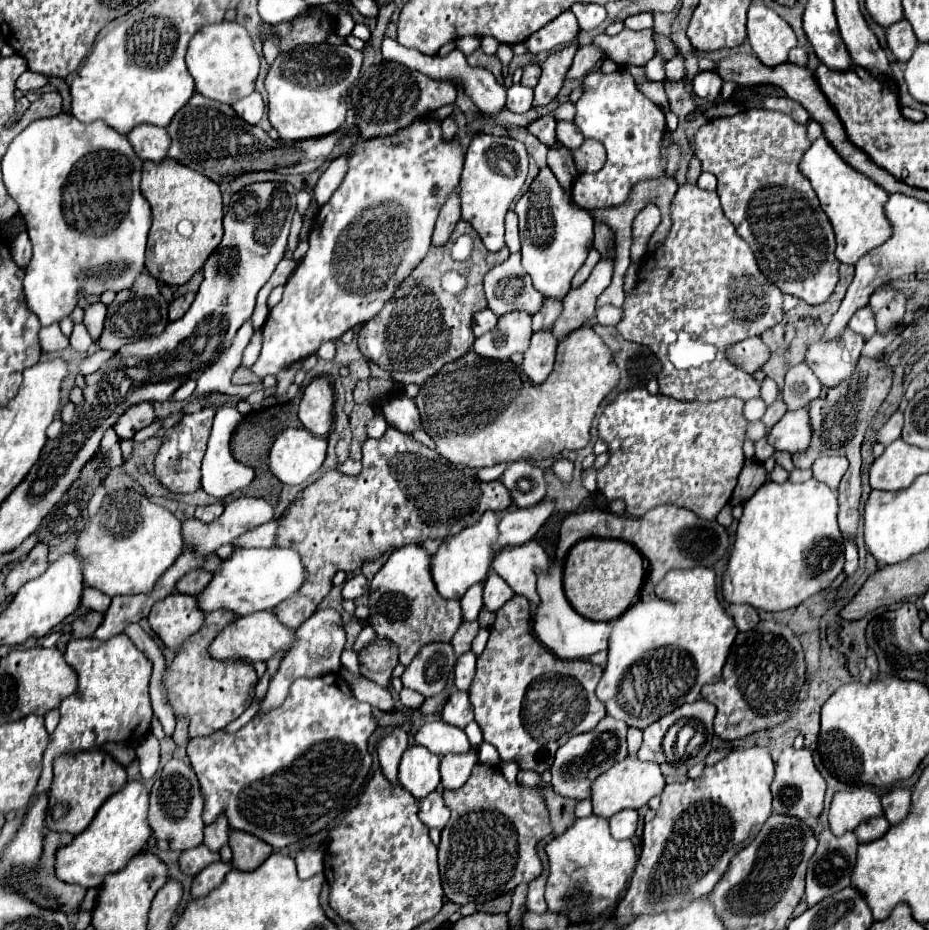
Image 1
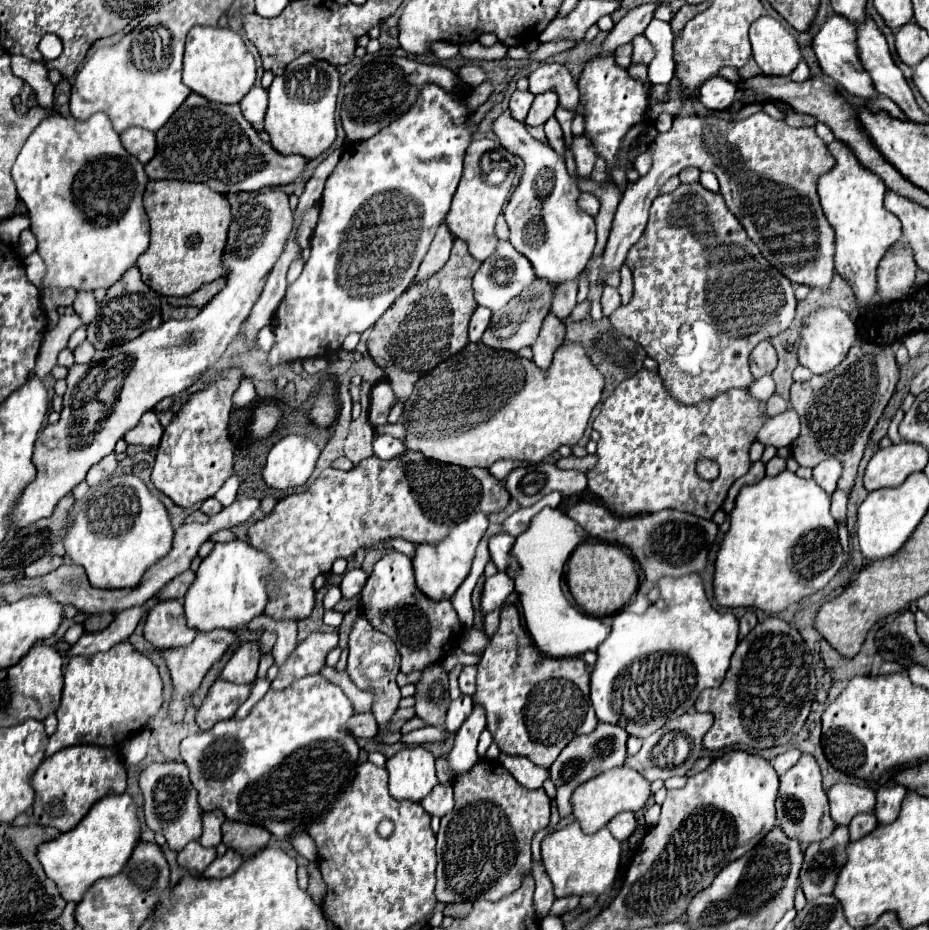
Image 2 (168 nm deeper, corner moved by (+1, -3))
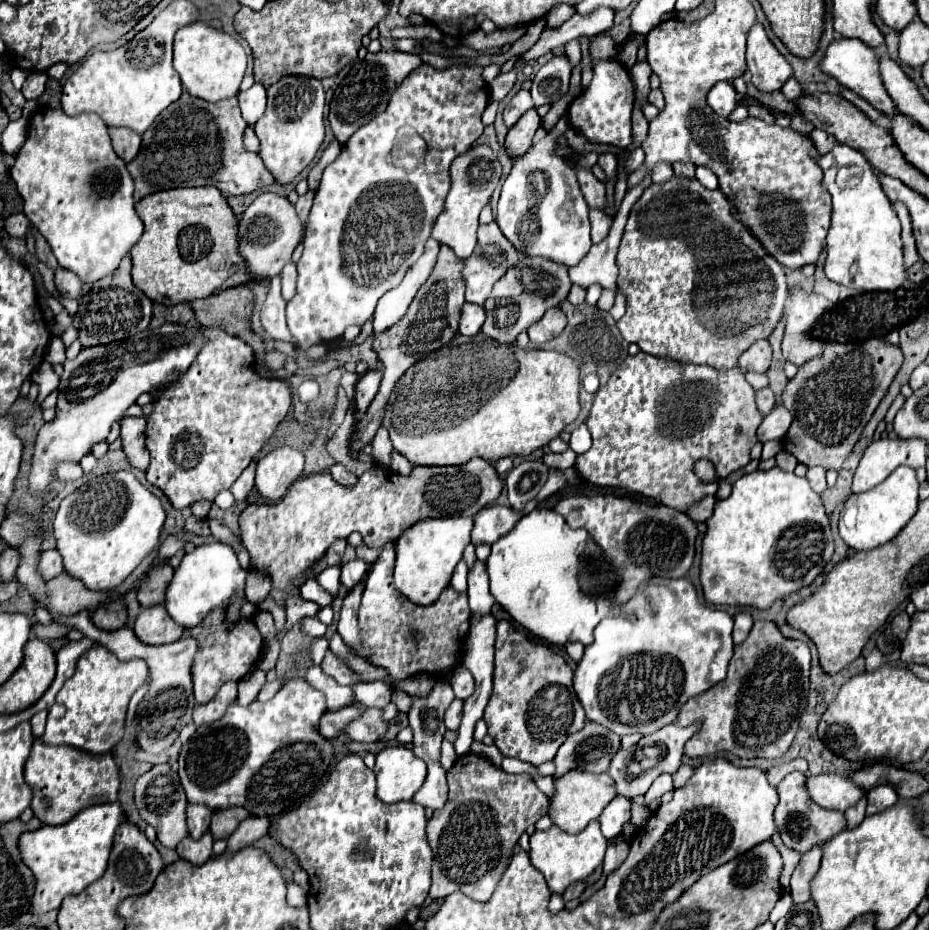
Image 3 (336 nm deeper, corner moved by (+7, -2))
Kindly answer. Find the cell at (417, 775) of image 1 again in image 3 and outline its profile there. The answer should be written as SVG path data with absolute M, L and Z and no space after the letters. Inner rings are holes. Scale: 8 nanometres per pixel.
M392 745L376 755L374 773L380 801L410 801L426 779L426 763L422 763L410 747Z

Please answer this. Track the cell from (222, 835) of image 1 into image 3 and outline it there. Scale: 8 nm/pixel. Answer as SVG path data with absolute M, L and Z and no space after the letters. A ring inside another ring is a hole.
M188 805L186 817L188 817L190 837L192 837L192 839L200 839L200 837L210 829L212 809L206 807L206 805Z

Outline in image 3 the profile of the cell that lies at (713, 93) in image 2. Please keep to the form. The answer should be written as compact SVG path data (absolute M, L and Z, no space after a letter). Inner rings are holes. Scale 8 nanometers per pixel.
M718 81L710 91L708 91L708 97L706 97L708 105L712 107L714 113L722 115L722 117L728 117L732 113L732 109L738 105L738 99L736 99L736 91L732 87L732 83L728 81Z

